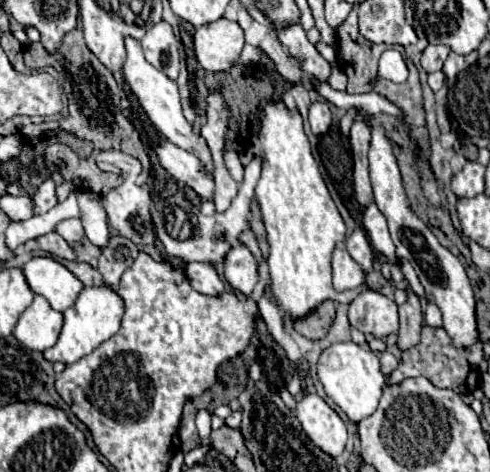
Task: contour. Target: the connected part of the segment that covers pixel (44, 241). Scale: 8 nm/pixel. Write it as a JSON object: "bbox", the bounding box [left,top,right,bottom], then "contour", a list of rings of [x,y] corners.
{"bbox":[24,232,76,262],"contour":[[[50,232],[46,236],[40,236],[36,240],[30,240],[24,244],[24,250],[26,252],[34,252],[34,250],[44,250],[44,252],[50,252],[52,256],[56,258],[62,258],[62,260],[70,260],[70,262],[76,262],[76,254],[74,250],[70,248],[70,244],[58,236],[56,232]]]}

